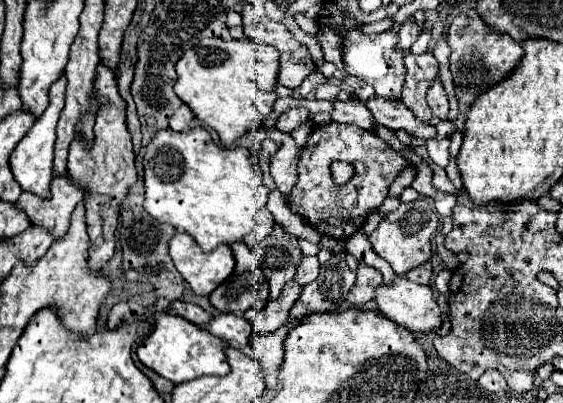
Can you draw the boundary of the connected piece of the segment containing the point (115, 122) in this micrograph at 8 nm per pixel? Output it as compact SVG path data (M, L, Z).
M97 65L97 83L95 83L97 99L101 99L101 107L97 111L95 123L95 141L87 151L83 139L75 139L69 149L67 171L69 179L85 193L85 225L89 235L89 255L87 263L91 271L101 271L107 261L113 257L115 249L115 229L119 217L119 203L125 199L125 191L137 181L135 169L135 153L131 145L131 137L125 125L125 103L117 91L117 79L109 73L107 67Z

